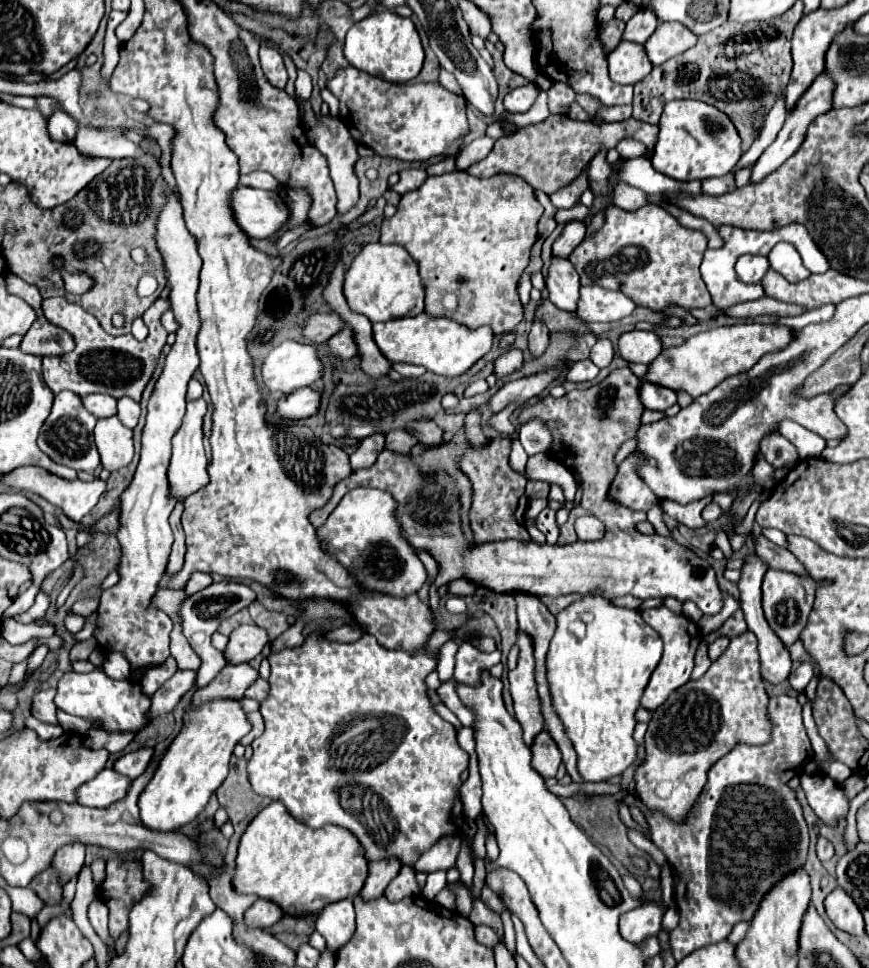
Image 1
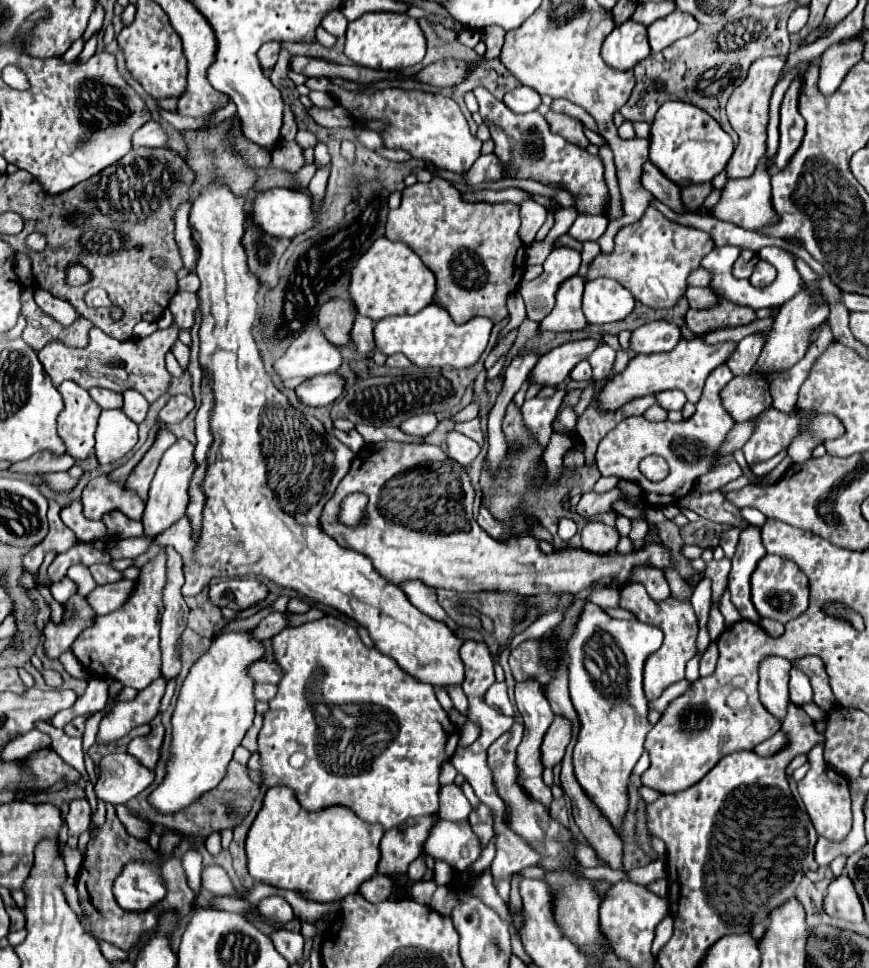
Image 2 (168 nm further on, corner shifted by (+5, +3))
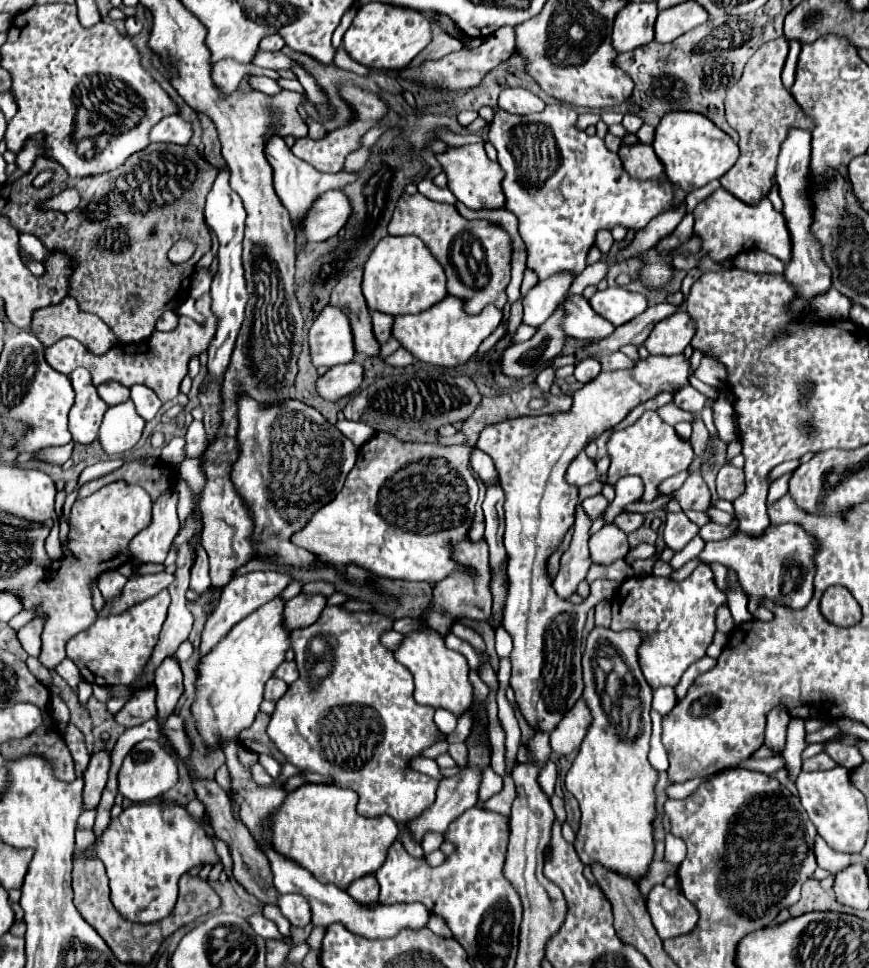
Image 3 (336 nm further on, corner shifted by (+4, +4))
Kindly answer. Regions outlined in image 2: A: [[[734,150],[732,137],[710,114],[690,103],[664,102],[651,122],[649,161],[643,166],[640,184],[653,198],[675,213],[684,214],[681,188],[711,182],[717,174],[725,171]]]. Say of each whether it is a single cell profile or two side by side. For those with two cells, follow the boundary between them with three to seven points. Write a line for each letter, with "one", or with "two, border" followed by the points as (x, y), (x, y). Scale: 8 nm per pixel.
A: two, border (648, 161), (651, 161), (680, 189)

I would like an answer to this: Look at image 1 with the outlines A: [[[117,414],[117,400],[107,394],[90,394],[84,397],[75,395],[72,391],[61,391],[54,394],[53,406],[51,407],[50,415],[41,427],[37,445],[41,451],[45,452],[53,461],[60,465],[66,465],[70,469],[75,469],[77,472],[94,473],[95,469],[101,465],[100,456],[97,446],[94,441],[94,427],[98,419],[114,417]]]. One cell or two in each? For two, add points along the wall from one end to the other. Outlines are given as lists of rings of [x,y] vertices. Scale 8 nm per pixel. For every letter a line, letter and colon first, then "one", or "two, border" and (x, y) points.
A: two, border (80, 398), (81, 404), (97, 419)

